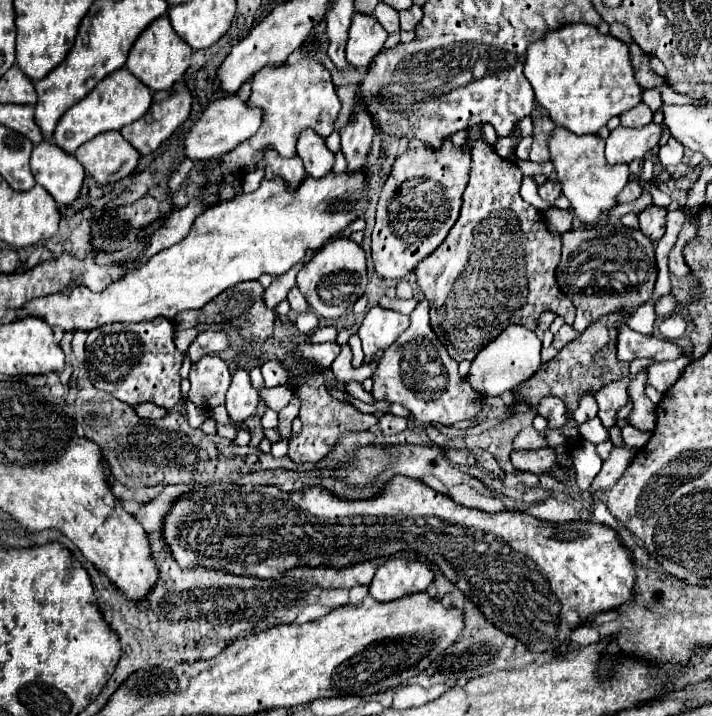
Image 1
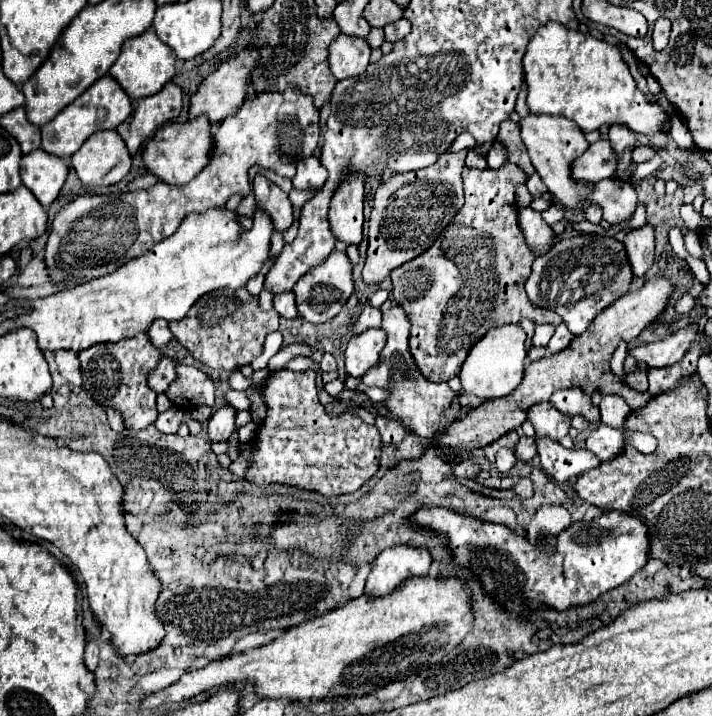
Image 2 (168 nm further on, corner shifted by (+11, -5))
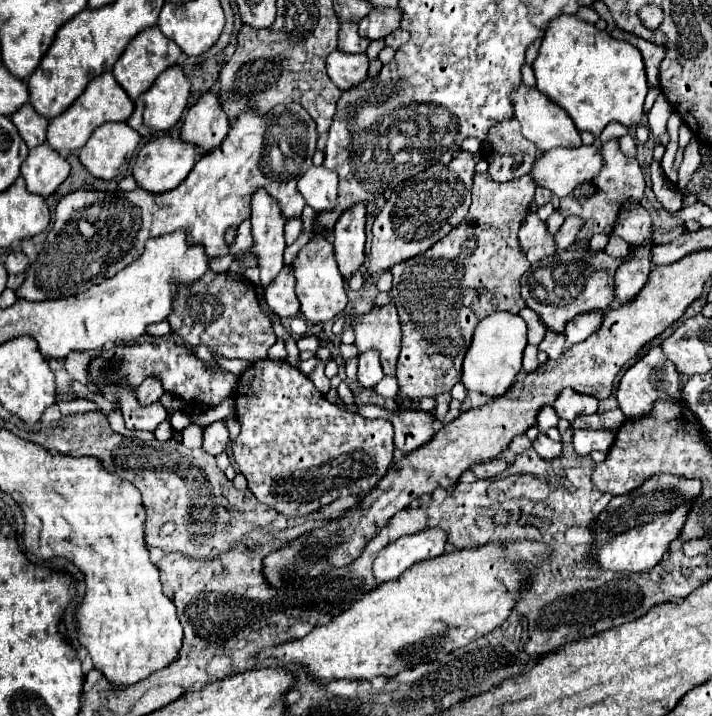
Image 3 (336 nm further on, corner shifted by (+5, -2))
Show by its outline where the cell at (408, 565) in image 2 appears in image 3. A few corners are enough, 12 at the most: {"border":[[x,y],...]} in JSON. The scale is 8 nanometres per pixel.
{"border":[[428,528],[390,542],[374,560],[378,582],[444,554],[444,530]]}

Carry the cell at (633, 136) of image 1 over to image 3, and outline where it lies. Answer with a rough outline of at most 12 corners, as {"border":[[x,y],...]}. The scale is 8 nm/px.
{"border":[[596,146],[542,154],[530,172],[556,196],[592,182],[604,158]]}

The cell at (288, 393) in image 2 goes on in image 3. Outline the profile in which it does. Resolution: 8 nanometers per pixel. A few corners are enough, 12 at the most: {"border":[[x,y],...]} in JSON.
{"border":[[284,360],[248,366],[232,454],[286,516],[368,494],[388,420]]}

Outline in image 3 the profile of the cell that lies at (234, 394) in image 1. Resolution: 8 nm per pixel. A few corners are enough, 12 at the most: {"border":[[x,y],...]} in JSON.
{"border":[[224,420],[204,428],[202,448],[220,454],[230,444]]}

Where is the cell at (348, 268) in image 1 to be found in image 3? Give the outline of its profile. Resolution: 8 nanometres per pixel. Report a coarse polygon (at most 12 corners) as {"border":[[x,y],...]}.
{"border":[[330,240],[292,262],[306,320],[334,320],[348,304]]}

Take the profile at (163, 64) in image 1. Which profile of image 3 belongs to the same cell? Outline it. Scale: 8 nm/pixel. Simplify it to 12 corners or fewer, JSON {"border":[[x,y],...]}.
{"border":[[156,26],[142,30],[114,64],[136,100],[182,50]]}

